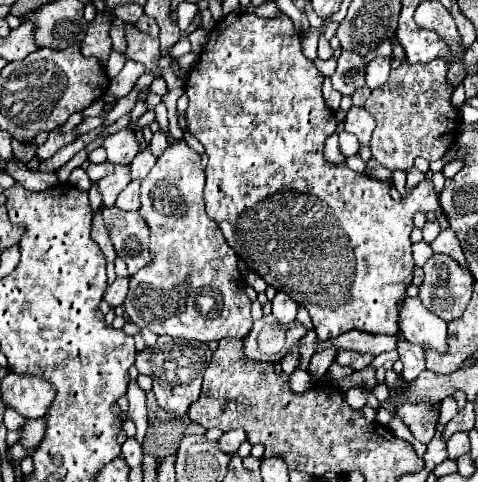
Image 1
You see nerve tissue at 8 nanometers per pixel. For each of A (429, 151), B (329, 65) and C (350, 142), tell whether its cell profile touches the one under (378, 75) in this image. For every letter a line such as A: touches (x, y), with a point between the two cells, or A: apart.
A: touches (385, 83)
B: apart
C: apart

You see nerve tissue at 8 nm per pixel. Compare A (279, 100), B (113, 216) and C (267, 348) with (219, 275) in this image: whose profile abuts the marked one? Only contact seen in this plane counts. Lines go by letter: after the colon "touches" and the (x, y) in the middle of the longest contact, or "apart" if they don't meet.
A: touches (214, 220)
B: touches (148, 244)
C: touches (249, 331)

